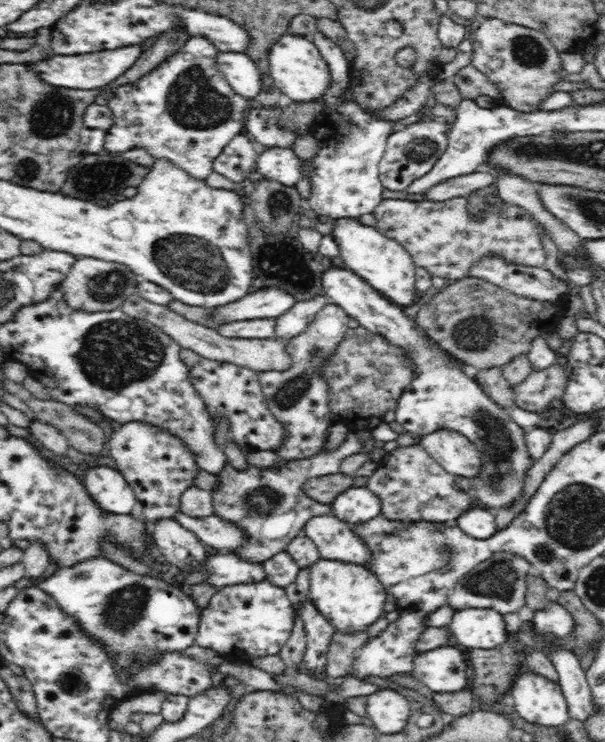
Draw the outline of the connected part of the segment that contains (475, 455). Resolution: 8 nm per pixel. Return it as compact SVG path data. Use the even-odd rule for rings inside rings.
M440 428L436 432L419 436L417 442L446 472L455 477L465 476L472 479L480 470L480 452L461 432Z

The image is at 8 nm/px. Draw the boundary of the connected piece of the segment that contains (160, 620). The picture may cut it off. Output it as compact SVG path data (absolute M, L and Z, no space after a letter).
M103 556L60 568L49 578L38 580L36 586L110 653L125 684L160 655L195 644L203 610L190 596L156 577L133 574Z

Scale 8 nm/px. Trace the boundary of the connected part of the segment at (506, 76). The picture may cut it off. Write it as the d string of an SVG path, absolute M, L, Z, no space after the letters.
M492 17L480 20L472 38L471 64L498 85L501 97L496 103L501 106L523 113L539 110L540 104L552 94L550 88L564 80L560 53L540 31Z

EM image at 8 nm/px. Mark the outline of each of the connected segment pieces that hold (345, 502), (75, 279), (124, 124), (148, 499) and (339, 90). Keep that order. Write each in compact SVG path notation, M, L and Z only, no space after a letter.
M352 487L332 500L331 514L349 524L364 523L382 515L380 497L368 487Z
M76 258L71 271L60 284L60 291L65 303L72 310L102 312L120 308L125 296L135 292L140 278L134 275L127 266L97 258Z
M192 35L174 55L168 56L158 68L150 70L134 84L124 84L112 90L108 108L114 116L114 125L106 131L104 150L121 154L130 148L145 148L154 158L165 159L188 172L196 179L205 180L213 171L213 162L223 148L245 131L246 112L252 102L236 94L217 66L219 51L202 35Z
M130 421L121 423L107 440L111 457L114 458L114 464L124 475L124 478L130 483L134 491L137 508L141 509L145 521L156 522L164 518L174 519L176 512L180 510L180 500L182 493L194 486L194 476L200 470L200 465L196 463L196 455L192 454L190 447L178 439L176 435L168 433L168 430L160 430L152 423L142 421Z
M315 30L310 37L324 57L324 61L328 64L328 69L332 75L332 83L323 97L325 101L324 111L314 120L314 124L310 128L310 134L313 134L313 138L318 143L318 152L312 160L301 160L302 176L310 177L311 185L310 197L307 199L305 206L313 216L324 214L329 216L330 220L348 217L357 218L362 214L370 214L381 204L382 193L385 190L379 179L379 162L383 159L388 138L394 131L401 131L404 126L396 128L396 122L382 122L374 118L354 100L344 102L343 94L351 87L354 75L350 62L346 60L340 47L324 33Z

